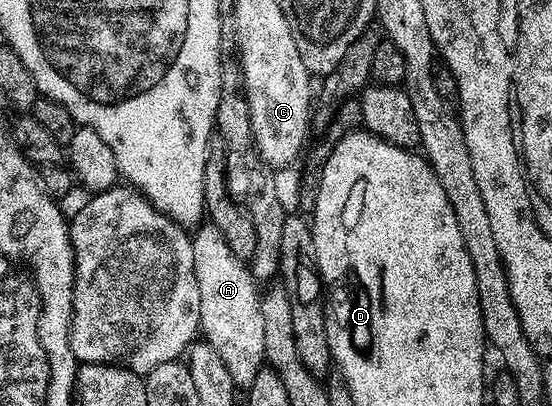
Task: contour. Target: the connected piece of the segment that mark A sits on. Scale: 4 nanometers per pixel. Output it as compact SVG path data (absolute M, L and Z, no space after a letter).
M210 221L194 228L191 244L193 269L201 295L199 330L202 338L213 345L236 388L246 389L265 361L265 321L259 308L261 291L258 286L255 288L257 279L250 266L238 259L229 245L225 245L221 233Z

